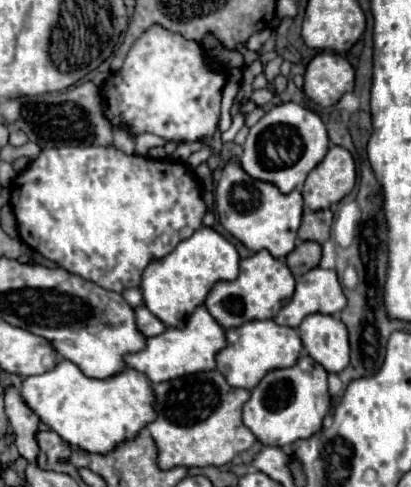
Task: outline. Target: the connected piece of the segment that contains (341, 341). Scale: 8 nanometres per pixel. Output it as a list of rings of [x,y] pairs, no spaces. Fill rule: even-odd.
[[[309,314],[299,336],[313,360],[325,366],[327,372],[341,372],[349,364],[349,338],[345,324],[329,314]]]

